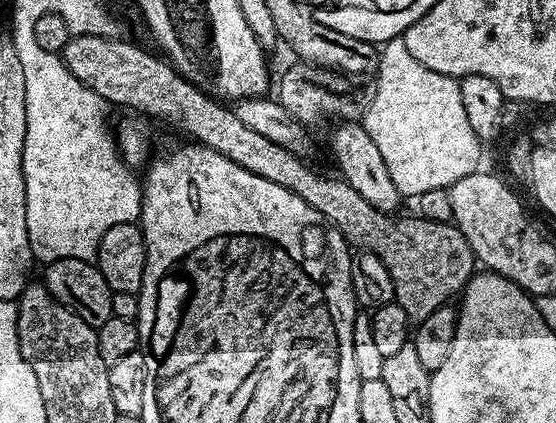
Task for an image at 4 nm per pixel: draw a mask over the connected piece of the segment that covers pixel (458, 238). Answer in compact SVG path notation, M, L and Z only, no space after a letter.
M84 33L72 36L71 42L63 48L62 63L73 73L74 78L79 79L85 87L89 87L90 91L97 91L97 95L101 95L104 101L112 106L124 105L127 111L138 111L140 114L150 115L152 118L164 117L165 120L187 129L188 133L193 136L190 138L193 138L198 144L206 145L207 148L225 155L225 159L233 159L233 163L237 163L237 167L245 167L245 171L253 171L253 175L261 175L261 179L269 179L269 183L277 183L281 187L293 191L293 195L305 199L305 203L309 203L309 207L313 207L313 211L325 215L329 224L337 227L337 231L341 231L348 246L377 255L377 259L381 259L381 263L385 263L385 267L389 271L389 279L393 279L394 300L401 307L405 307L405 315L410 317L412 322L424 321L427 316L433 315L433 311L437 311L437 307L448 304L462 294L463 288L467 286L467 282L476 272L477 262L475 253L469 247L465 235L461 235L461 231L454 223L450 225L433 223L418 215L410 215L411 217L403 217L400 221L394 221L396 219L394 216L377 211L377 207L369 207L369 203L365 203L365 199L361 199L361 195L357 195L357 191L353 191L353 187L349 187L347 181L338 176L335 176L336 178L325 177L317 173L307 166L309 164L304 158L298 157L270 139L265 139L260 132L253 131L248 125L241 123L231 107L203 92L192 81L186 81L175 70L174 65L160 56L158 52L155 52L156 54L149 53L131 41L122 41L121 37L119 35L98 37Z

